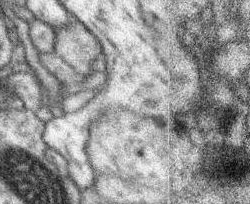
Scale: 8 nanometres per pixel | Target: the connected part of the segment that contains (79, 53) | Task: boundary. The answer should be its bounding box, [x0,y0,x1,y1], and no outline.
[54,18,102,77]

